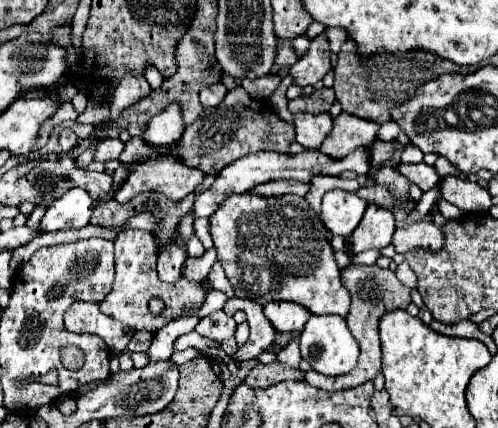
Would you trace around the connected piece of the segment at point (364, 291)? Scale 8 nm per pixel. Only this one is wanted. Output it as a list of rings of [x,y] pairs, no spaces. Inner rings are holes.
[[[350,265],[342,269],[340,275],[342,275],[344,287],[348,289],[352,297],[352,305],[350,305],[350,313],[346,321],[348,321],[348,329],[352,331],[354,339],[360,345],[360,359],[358,359],[358,365],[350,373],[338,375],[338,377],[326,377],[326,375],[320,375],[318,371],[308,371],[306,381],[312,387],[322,389],[322,391],[354,389],[358,385],[364,385],[366,381],[372,381],[382,371],[382,347],[380,347],[380,331],[378,331],[380,317],[388,311],[406,309],[410,305],[410,289],[402,285],[396,273],[390,269],[380,269],[378,265]]]

